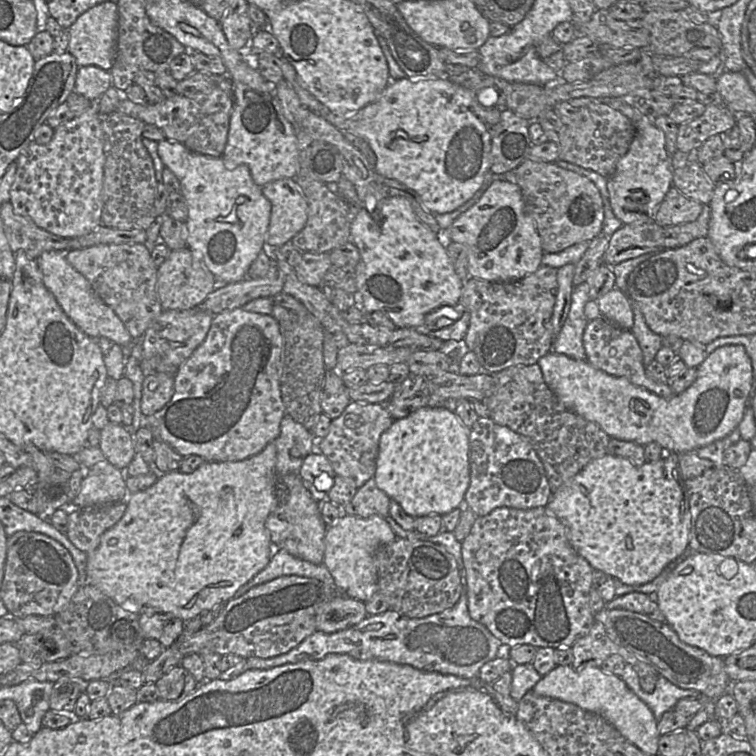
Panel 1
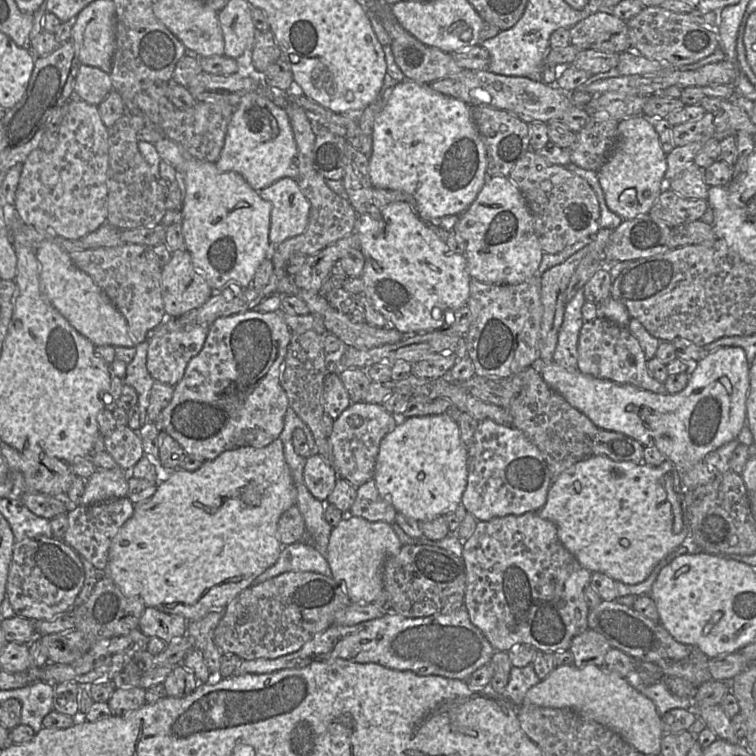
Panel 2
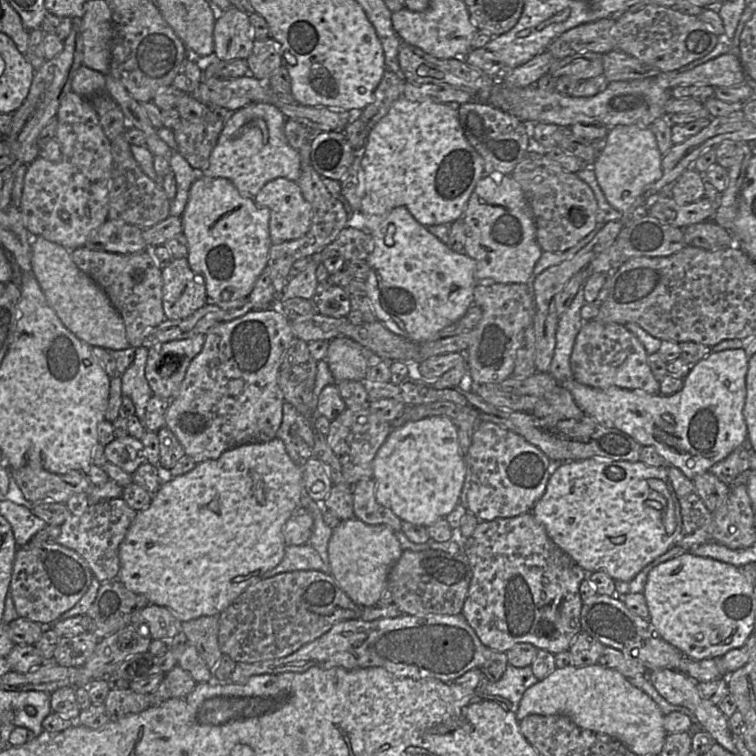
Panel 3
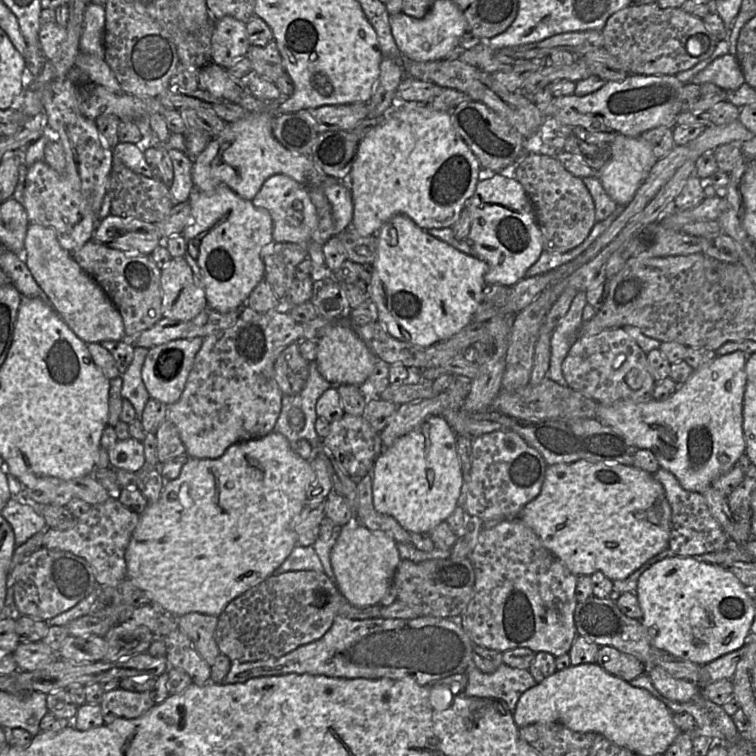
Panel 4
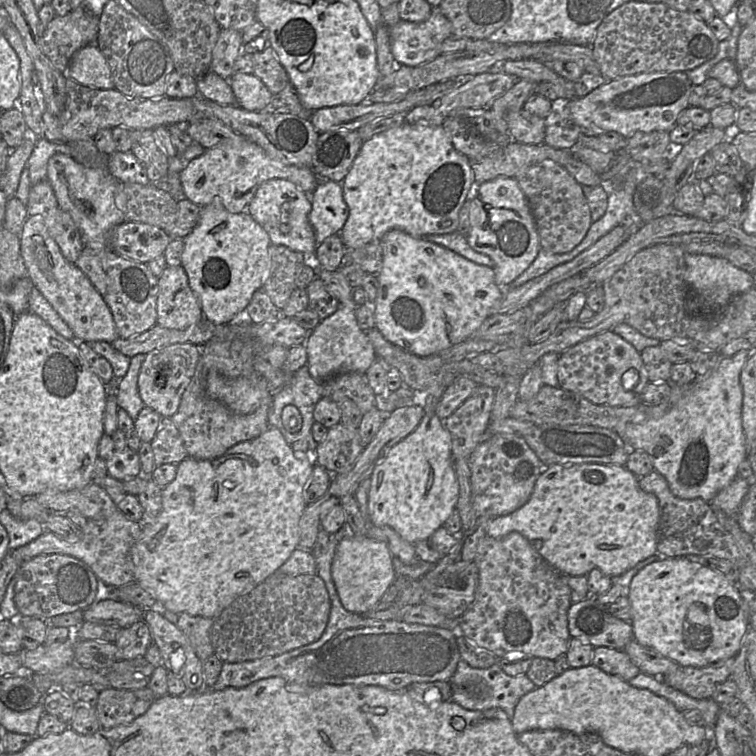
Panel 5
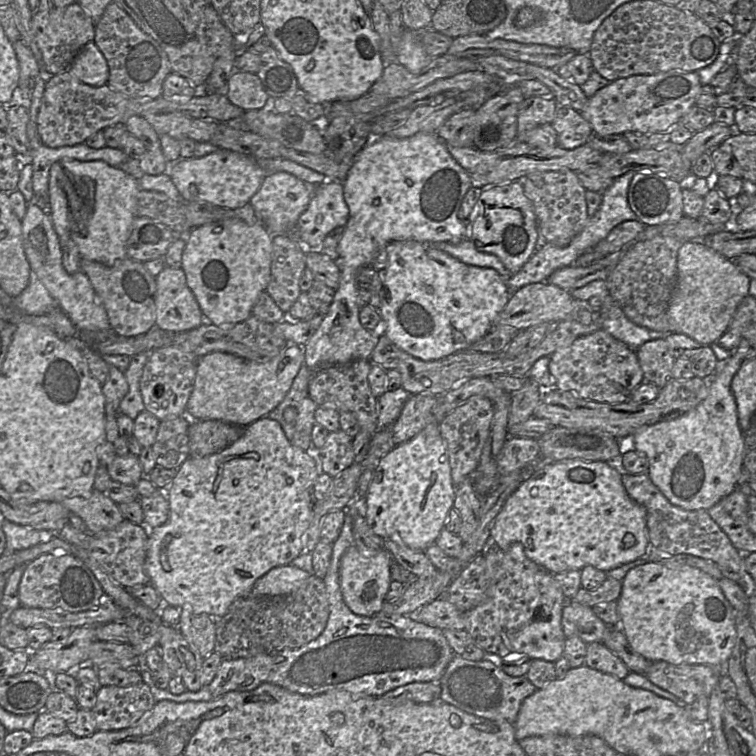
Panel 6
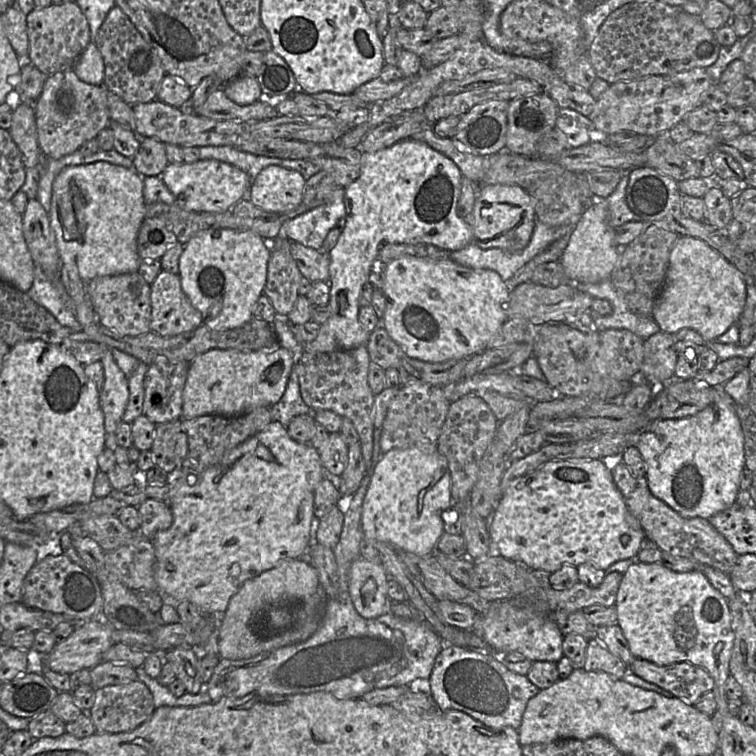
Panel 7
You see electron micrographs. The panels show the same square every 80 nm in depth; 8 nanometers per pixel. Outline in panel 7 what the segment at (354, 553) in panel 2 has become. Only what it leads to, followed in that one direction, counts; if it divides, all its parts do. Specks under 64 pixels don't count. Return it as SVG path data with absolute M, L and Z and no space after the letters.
M357 558L349 570L349 594L357 613L375 619L387 612L388 577L381 564Z

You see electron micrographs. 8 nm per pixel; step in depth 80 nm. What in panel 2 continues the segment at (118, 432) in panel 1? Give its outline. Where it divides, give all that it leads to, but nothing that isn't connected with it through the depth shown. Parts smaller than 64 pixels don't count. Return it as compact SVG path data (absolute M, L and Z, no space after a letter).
M128 425L116 427L107 437L104 437L105 451L125 471L130 472L145 454L138 432Z

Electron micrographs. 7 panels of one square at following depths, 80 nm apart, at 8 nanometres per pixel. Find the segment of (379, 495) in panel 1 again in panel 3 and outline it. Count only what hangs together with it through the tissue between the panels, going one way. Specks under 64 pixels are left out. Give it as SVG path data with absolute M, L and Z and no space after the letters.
M372 478L358 481L352 491L355 518L368 525L387 525L394 532L402 529L401 519L376 501L375 481Z

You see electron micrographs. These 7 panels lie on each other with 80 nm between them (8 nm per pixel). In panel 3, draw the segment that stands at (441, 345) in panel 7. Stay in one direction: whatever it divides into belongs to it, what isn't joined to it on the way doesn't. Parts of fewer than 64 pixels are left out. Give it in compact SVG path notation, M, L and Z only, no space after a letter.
M405 206L393 208L376 229L370 232L374 249L367 258L369 274L364 282L379 320L389 331L415 343L434 337L441 330L457 323L474 303L476 262L464 252L455 252L420 224Z

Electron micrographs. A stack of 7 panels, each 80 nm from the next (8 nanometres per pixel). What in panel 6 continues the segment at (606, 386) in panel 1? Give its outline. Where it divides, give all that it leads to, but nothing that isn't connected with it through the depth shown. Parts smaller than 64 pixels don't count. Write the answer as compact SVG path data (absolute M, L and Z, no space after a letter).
M742 337L731 356L718 361L708 380L708 395L696 407L672 420L643 426L633 434L634 448L649 461L648 476L675 506L708 510L738 487L744 437L730 386L750 350L748 341Z

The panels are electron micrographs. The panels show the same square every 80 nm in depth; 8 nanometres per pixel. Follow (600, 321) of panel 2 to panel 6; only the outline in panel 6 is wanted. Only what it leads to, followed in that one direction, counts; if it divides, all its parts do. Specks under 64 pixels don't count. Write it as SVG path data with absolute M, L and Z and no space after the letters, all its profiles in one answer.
M603 329L581 336L570 346L556 350L550 355L549 370L560 390L597 402L627 402L632 391L644 381L636 351Z

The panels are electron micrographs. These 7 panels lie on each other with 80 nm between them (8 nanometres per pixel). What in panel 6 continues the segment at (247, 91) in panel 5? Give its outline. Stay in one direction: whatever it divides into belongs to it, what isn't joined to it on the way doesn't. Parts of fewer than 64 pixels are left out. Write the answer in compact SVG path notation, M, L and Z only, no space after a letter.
M233 72L225 95L233 105L245 111L260 110L269 99L257 74L248 72Z

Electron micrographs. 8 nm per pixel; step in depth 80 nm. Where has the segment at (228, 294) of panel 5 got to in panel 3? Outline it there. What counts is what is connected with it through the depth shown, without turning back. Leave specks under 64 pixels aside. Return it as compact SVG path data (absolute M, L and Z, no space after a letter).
M200 175L191 185L186 208L181 215L182 232L188 241L187 259L195 274L203 277L208 303L223 302L222 293L229 290L231 300L246 298L267 266L272 245L269 235L270 210L243 196L227 178Z

